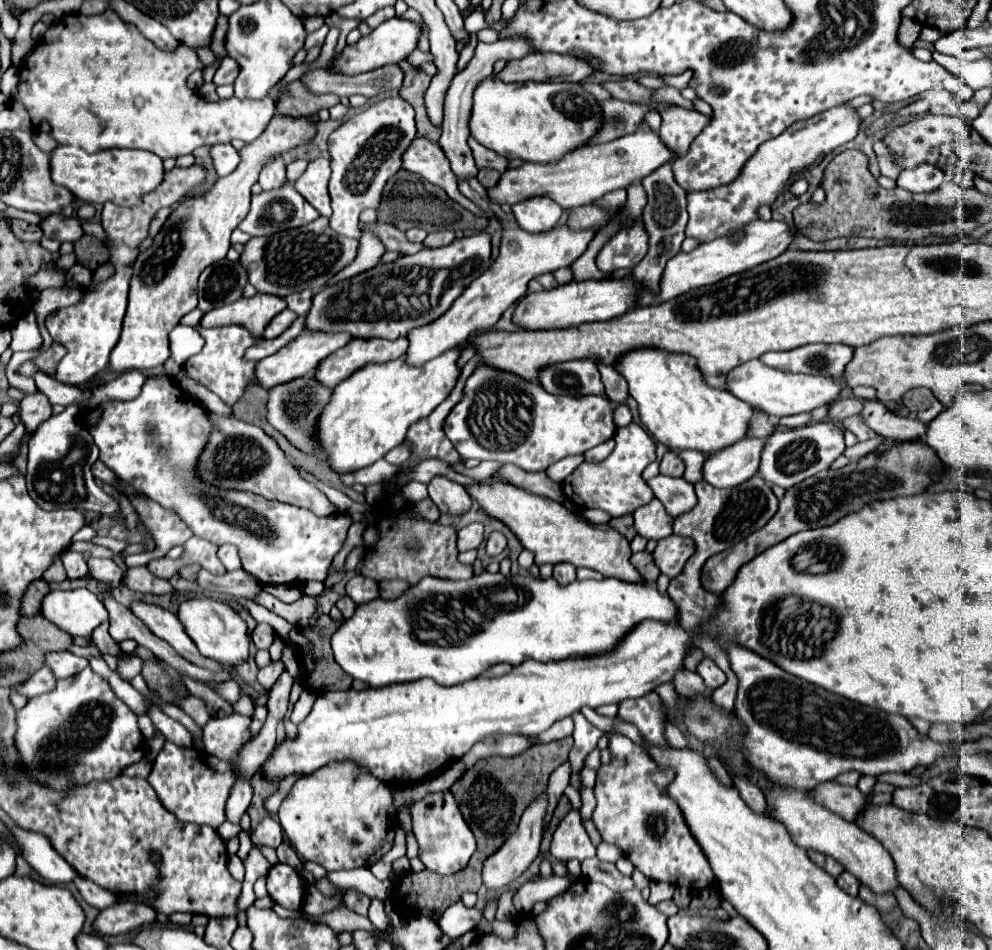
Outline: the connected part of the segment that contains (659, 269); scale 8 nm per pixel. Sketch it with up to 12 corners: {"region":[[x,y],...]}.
{"region":[[670,164],[644,178],[648,254],[632,278],[659,291],[666,262],[680,252],[686,194]]}

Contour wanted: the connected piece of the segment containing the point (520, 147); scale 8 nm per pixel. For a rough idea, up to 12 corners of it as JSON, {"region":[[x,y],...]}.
{"region":[[482,80],[470,136],[556,162],[600,128],[572,82]]}

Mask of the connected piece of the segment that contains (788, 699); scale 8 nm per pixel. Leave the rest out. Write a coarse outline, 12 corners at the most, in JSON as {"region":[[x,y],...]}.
{"region":[[728,644],[752,766],[812,790],[958,754]]}

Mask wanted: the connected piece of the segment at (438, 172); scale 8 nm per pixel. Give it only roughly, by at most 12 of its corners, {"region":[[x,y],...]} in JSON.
{"region":[[428,138],[404,152],[404,168],[440,186],[460,206],[484,216],[458,190],[444,152]]}

